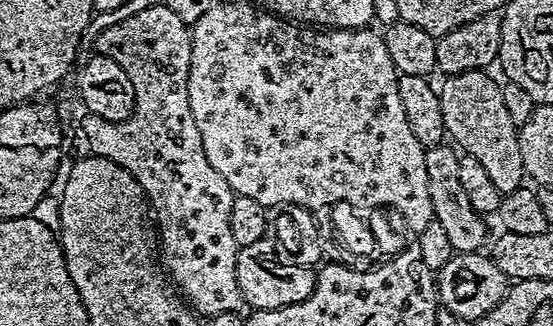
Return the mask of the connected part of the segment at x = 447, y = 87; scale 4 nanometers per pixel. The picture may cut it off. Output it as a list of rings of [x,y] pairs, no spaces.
[[[474,70],[442,79],[443,86],[440,85],[438,91],[443,128],[449,138],[463,149],[466,157],[477,160],[477,164],[485,168],[493,188],[497,188],[500,195],[512,194],[525,182],[519,132],[513,120],[509,120],[500,83],[495,83],[489,75],[482,70]]]

